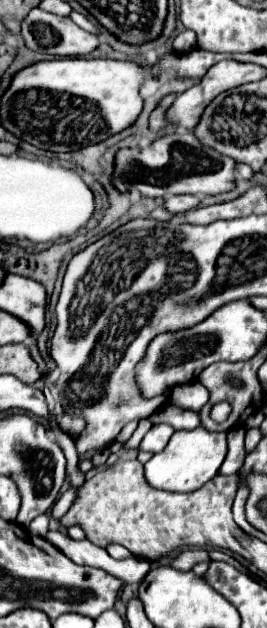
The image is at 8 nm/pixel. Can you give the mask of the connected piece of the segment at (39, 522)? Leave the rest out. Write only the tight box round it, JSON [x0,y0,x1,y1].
[27,514,49,537]

